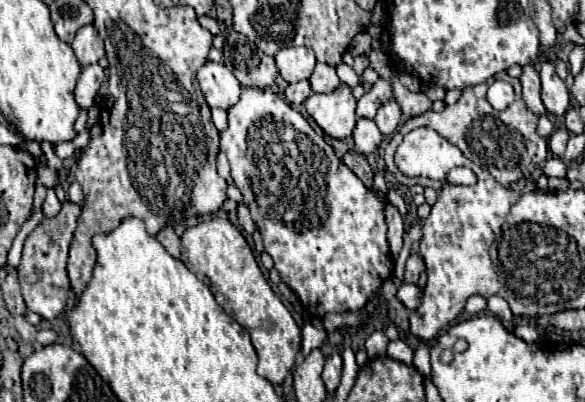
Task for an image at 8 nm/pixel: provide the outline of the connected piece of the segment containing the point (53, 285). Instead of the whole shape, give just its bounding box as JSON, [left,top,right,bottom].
[17,202,79,320]

